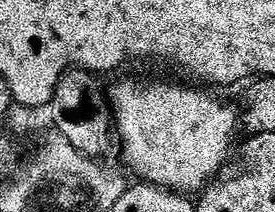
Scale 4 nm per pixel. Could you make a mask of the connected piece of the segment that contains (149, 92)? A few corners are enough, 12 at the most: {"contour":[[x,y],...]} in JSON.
{"contour":[[119,80],[109,103],[136,177],[199,194],[241,116],[210,91]]}

